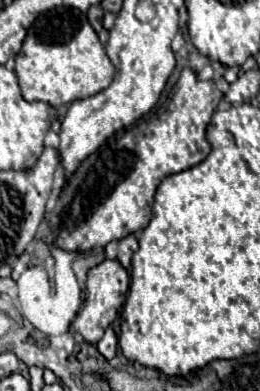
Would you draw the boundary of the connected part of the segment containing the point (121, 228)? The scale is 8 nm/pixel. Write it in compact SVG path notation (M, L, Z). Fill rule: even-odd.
M183 68L163 114L157 114L141 126L129 128L115 140L115 148L111 144L111 148L103 152L101 146L97 154L89 156L79 166L75 176L85 176L85 182L81 184L79 196L71 204L71 212L59 238L55 240L55 248L67 252L87 252L105 246L115 238L119 240L127 234L143 230L153 216L153 196L161 180L189 170L209 156L211 144L207 142L205 130L221 98L223 92L213 80L199 80L191 68Z

